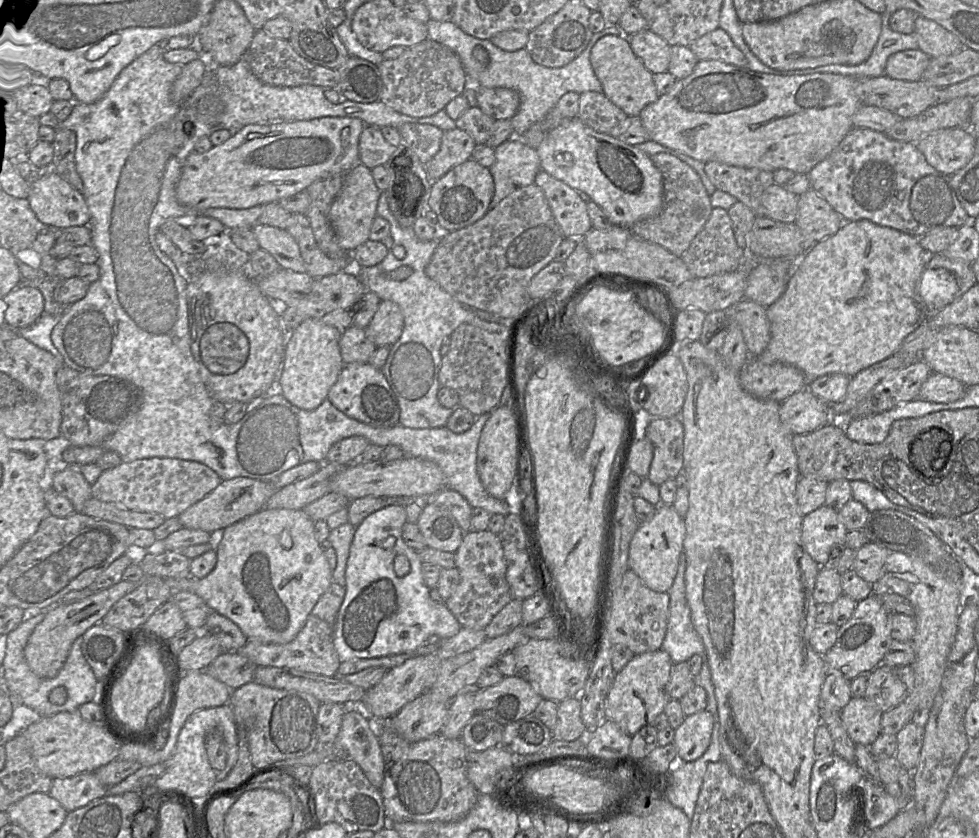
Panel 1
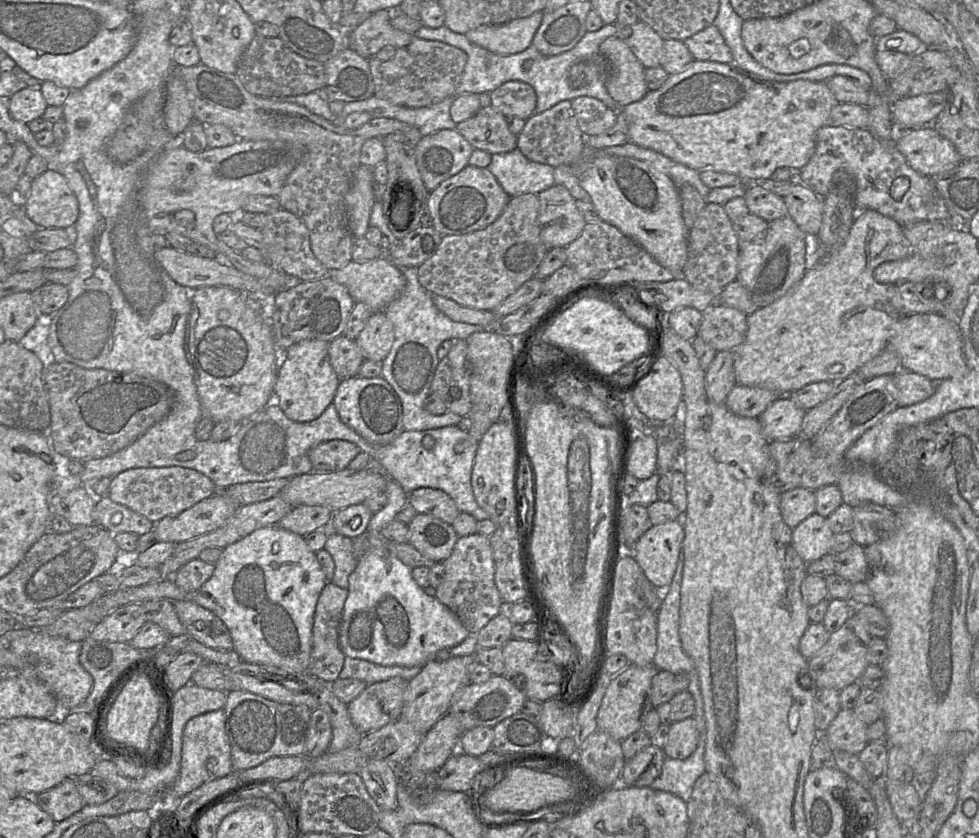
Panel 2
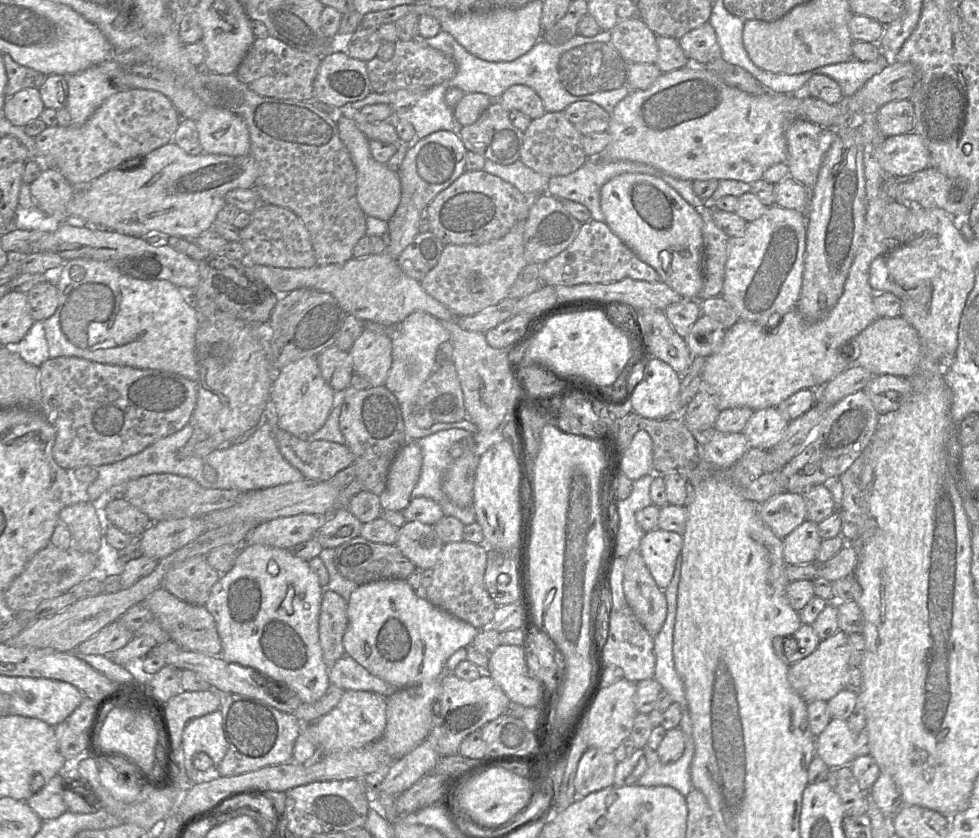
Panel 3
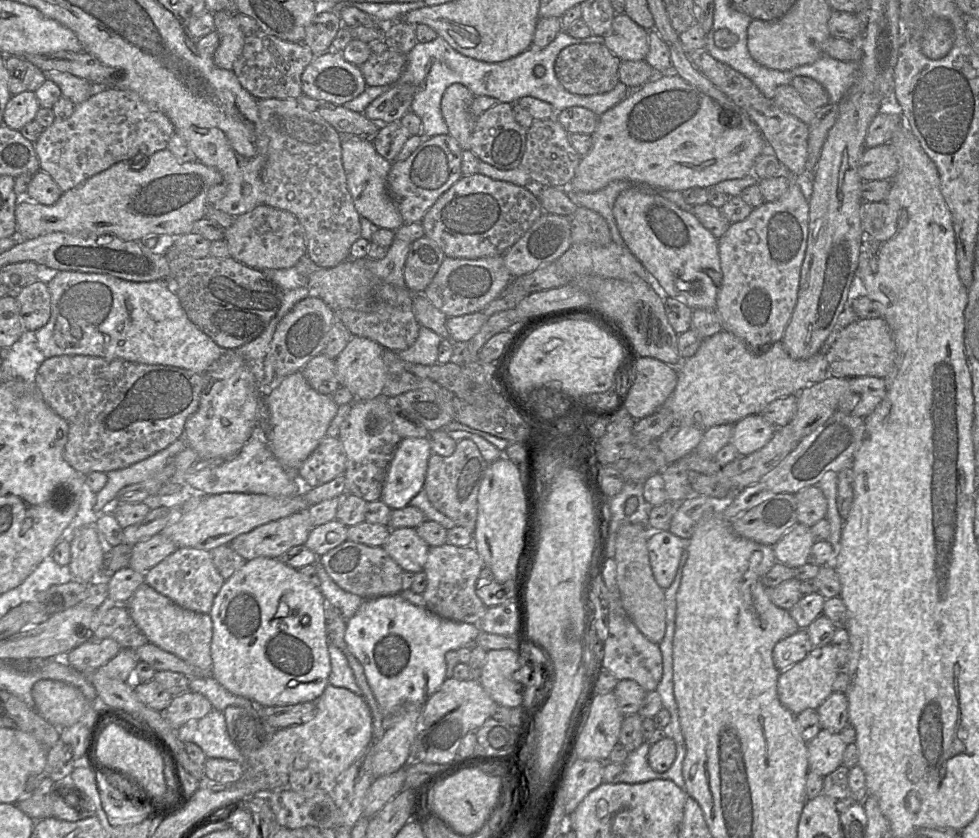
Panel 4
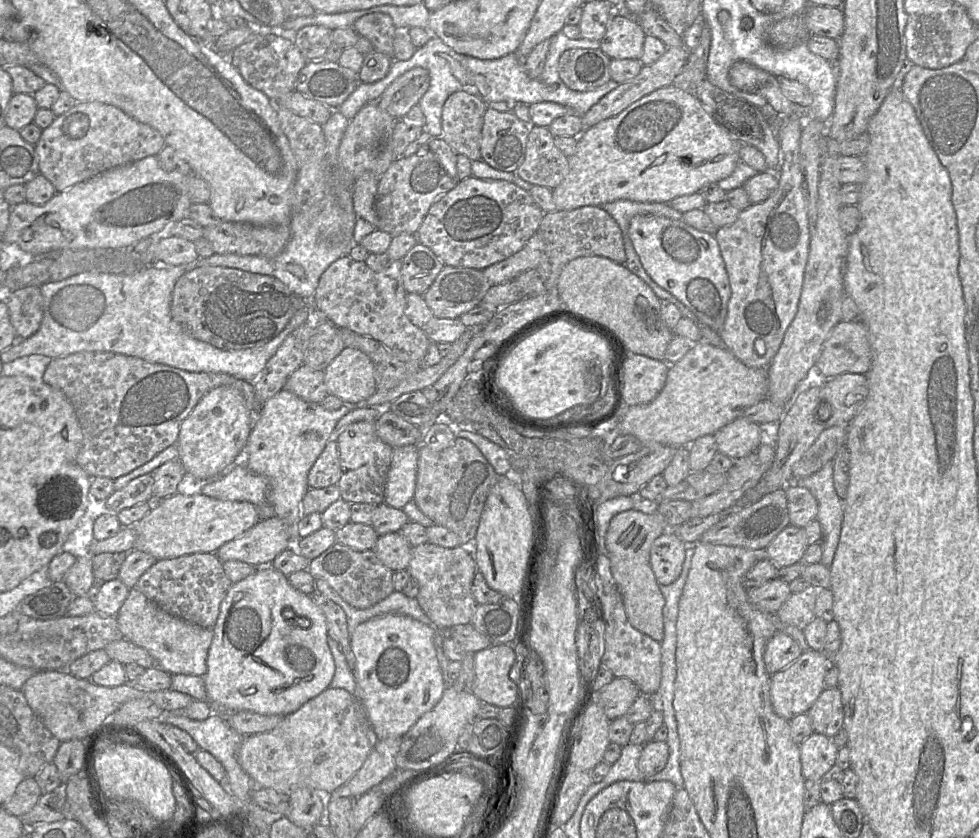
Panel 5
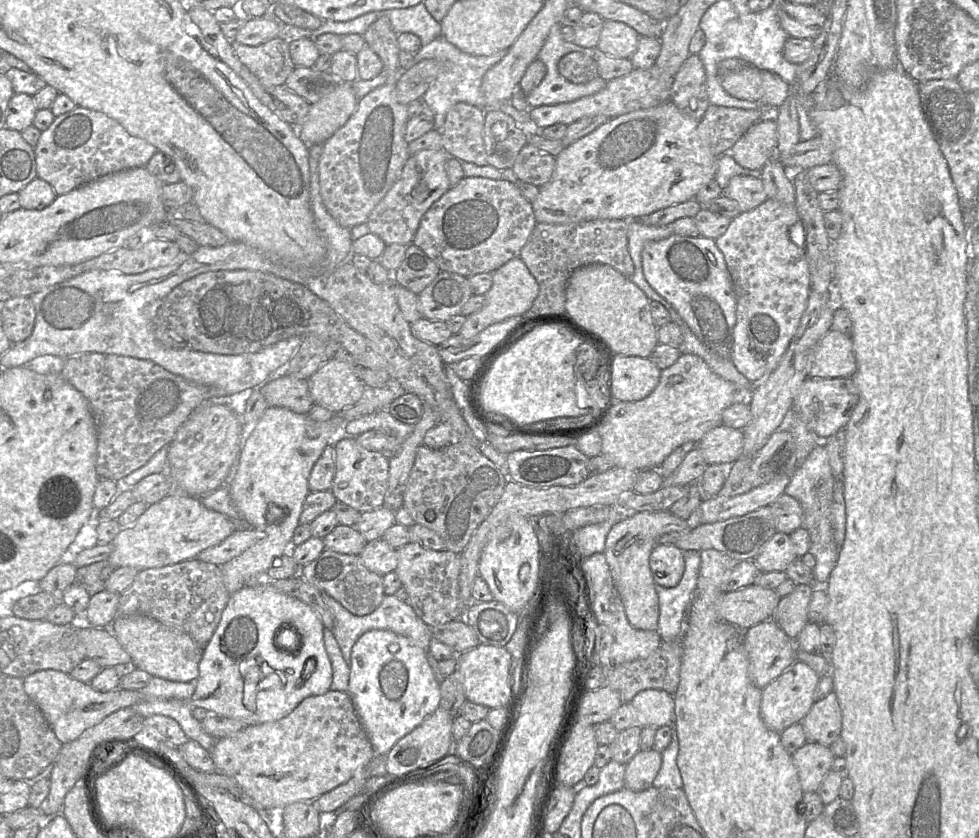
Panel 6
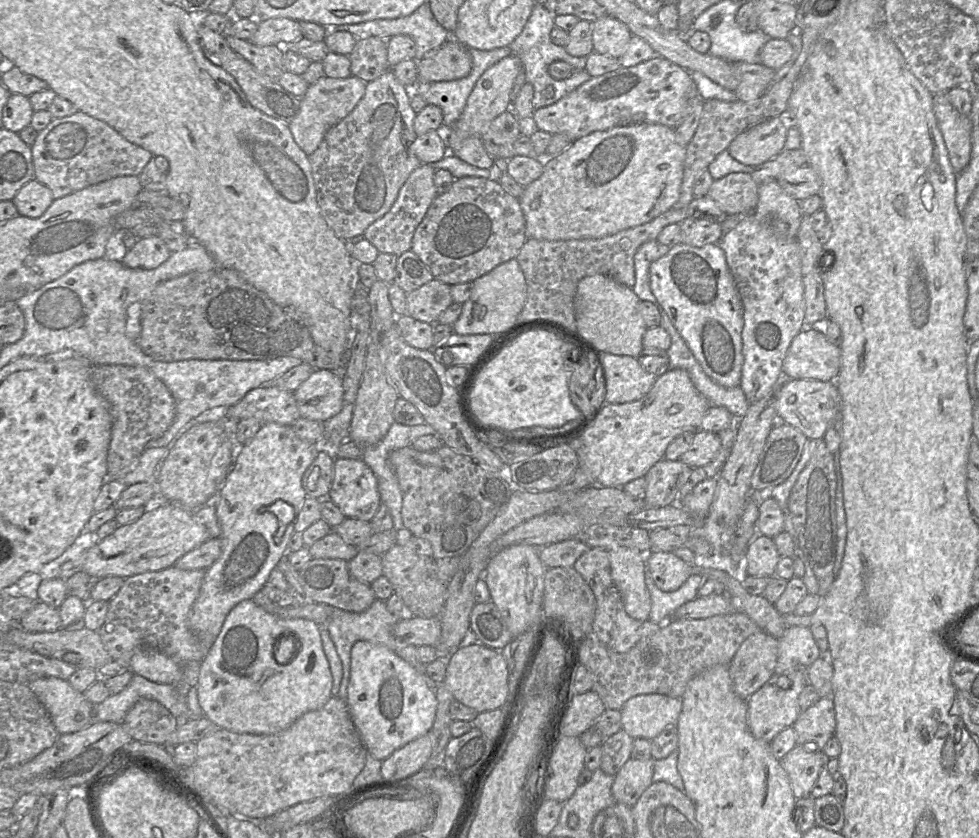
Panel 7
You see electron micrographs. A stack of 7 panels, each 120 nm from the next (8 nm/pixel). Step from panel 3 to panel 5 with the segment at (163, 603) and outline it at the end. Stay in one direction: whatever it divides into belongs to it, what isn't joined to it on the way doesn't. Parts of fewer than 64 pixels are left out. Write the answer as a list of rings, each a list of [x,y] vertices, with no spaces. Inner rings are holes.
[[[135,587],[130,589],[115,617],[123,639],[146,649],[159,668],[170,674],[205,675],[213,629],[188,622],[166,612]]]

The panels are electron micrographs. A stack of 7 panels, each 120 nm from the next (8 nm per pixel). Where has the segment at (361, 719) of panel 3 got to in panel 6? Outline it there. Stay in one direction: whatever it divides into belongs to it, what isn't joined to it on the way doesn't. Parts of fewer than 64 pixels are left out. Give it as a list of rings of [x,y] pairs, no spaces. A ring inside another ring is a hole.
[[[333,690],[323,695],[306,697],[282,719],[248,725],[237,733],[216,739],[209,752],[216,772],[234,778],[242,787],[246,800],[258,809],[284,808],[295,802],[311,802],[347,782],[375,756],[350,695],[347,692]]]

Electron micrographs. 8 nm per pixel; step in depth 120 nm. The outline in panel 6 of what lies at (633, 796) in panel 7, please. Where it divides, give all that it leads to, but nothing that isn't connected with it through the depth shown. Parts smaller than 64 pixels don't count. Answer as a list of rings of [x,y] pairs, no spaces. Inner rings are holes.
[[[655,749],[639,750],[626,764],[624,788],[643,791],[653,786],[662,764],[662,754]]]

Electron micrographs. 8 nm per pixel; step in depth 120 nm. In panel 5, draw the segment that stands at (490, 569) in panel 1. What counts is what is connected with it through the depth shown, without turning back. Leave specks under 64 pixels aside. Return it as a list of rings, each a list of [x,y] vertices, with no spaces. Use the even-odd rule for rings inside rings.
[[[429,542],[420,544],[412,547],[406,570],[410,577],[417,580],[419,593],[416,599],[435,627],[448,629],[471,622],[478,605],[471,592],[473,578],[478,571],[471,547],[459,545],[445,548]]]

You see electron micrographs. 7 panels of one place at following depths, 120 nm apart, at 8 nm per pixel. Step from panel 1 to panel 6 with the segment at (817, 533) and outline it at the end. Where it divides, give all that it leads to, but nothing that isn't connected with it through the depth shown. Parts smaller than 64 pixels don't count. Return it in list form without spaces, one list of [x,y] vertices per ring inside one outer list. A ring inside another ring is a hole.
[[[776,532],[762,546],[754,561],[763,573],[785,572],[788,565],[797,558],[790,535]]]

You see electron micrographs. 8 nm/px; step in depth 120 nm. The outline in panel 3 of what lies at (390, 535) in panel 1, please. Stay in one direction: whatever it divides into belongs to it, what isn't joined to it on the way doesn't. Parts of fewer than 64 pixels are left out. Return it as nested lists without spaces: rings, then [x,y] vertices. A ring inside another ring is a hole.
[[[407,440],[402,445],[390,466],[385,489],[379,495],[382,510],[403,511],[408,506],[411,492],[420,477],[422,459],[422,451],[416,441]],[[384,579],[359,585],[347,602],[348,625],[343,635],[344,650],[371,674],[397,689],[431,682],[444,674],[449,657],[458,649],[472,645],[479,629],[419,598],[403,579]]]

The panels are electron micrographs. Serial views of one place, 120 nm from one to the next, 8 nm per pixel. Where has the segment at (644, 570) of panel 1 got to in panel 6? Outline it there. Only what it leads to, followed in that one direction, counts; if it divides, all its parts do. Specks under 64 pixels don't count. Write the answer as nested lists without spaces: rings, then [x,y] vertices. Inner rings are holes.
[[[656,544],[649,557],[654,582],[665,588],[677,586],[685,570],[683,551],[674,544]]]

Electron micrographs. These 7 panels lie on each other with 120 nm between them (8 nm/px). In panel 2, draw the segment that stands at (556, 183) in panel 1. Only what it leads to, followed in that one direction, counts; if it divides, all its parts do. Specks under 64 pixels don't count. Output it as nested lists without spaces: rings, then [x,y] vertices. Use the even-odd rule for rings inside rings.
[[[553,185],[540,192],[538,222],[540,237],[545,247],[566,247],[582,232],[586,225],[576,200],[561,185]]]

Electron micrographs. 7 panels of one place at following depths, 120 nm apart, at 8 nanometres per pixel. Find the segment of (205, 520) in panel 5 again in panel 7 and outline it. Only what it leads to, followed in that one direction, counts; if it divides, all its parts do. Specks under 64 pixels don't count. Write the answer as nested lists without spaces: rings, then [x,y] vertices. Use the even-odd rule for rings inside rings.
[[[167,503],[145,512],[135,522],[120,526],[82,555],[82,571],[98,578],[119,576],[124,579],[145,572],[171,567],[187,552],[210,538],[205,525],[194,517],[194,510]]]

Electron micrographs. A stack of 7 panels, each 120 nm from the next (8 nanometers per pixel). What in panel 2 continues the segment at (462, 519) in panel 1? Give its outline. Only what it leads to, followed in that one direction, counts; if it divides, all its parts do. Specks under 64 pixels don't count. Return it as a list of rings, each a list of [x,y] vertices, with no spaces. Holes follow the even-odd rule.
[[[429,487],[415,489],[408,495],[408,504],[418,514],[430,514],[442,521],[452,524],[460,511],[454,500],[444,491]]]

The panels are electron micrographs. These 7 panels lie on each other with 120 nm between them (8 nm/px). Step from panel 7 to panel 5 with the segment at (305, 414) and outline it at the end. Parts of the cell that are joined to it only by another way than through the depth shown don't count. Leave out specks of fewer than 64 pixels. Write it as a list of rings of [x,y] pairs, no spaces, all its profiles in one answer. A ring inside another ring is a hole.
[[[345,347],[324,369],[324,383],[328,395],[334,395],[344,403],[365,401],[376,392],[374,365],[362,351]]]

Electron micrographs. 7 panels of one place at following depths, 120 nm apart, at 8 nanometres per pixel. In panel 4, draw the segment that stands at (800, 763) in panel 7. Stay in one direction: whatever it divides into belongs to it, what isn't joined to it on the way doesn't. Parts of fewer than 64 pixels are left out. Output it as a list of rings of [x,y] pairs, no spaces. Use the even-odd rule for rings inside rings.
[[[821,729],[816,737],[807,743],[809,770],[826,777],[842,765],[843,753],[847,745],[842,741],[839,734]]]

